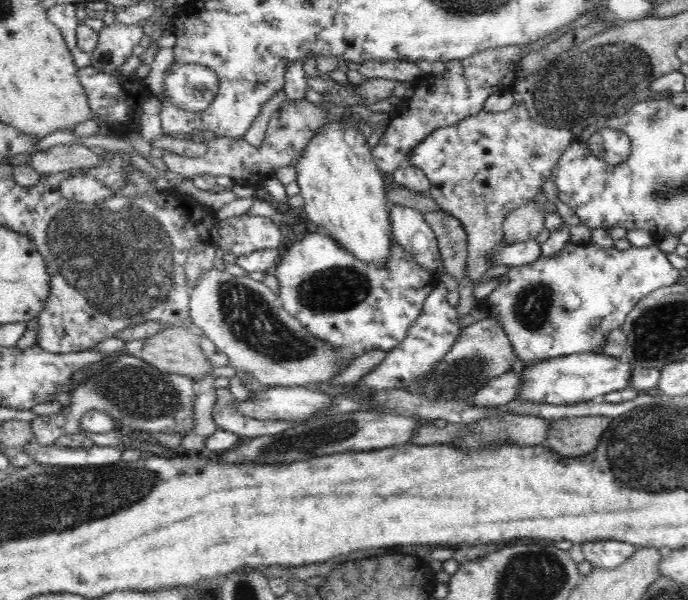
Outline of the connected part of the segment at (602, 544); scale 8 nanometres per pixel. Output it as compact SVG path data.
M595 540L582 543L585 560L594 568L613 569L625 563L637 546L626 541Z

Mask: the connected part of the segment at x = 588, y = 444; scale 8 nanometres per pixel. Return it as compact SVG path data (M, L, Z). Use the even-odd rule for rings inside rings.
M604 416L558 419L550 425L545 445L561 456L578 458L593 452L612 420Z

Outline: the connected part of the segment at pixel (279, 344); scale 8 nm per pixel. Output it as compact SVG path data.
M212 267L200 275L189 293L189 313L193 323L230 359L230 367L237 373L252 374L262 386L268 387L313 387L317 383L326 383L339 374L336 349L324 340L316 339L306 329L306 325L292 316L282 306L282 300L266 284L253 280L249 275L234 276L228 271Z

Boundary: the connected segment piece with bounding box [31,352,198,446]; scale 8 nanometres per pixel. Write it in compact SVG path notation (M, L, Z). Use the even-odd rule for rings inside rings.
M126 352L120 353L98 367L88 369L70 384L70 406L61 408L58 414L36 416L31 422L37 443L56 446L60 436L79 433L81 417L90 410L108 414L124 429L148 435L184 435L194 428L193 406L197 399L196 381L176 373L162 373L153 368L142 357L137 358Z

